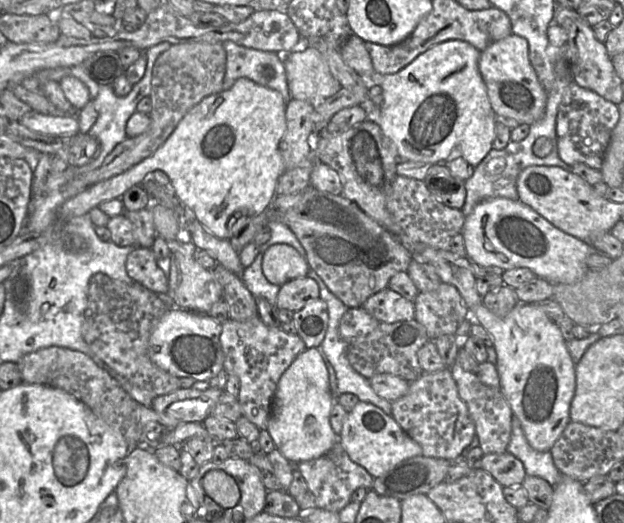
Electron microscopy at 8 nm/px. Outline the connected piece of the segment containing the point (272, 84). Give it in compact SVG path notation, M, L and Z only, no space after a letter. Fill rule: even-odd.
M230 40L222 43L227 57L223 91L229 90L239 78L247 78L280 92L286 104L290 102L292 96L281 54L248 48ZM267 67L275 70L275 75L271 79L267 79L263 74L263 70Z

